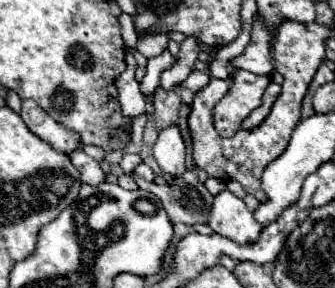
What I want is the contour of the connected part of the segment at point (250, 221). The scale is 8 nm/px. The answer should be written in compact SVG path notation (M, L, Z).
M222 191L214 197L208 225L214 233L242 245L256 241L262 231L262 225L252 217L252 211L248 211L244 201L230 191Z

